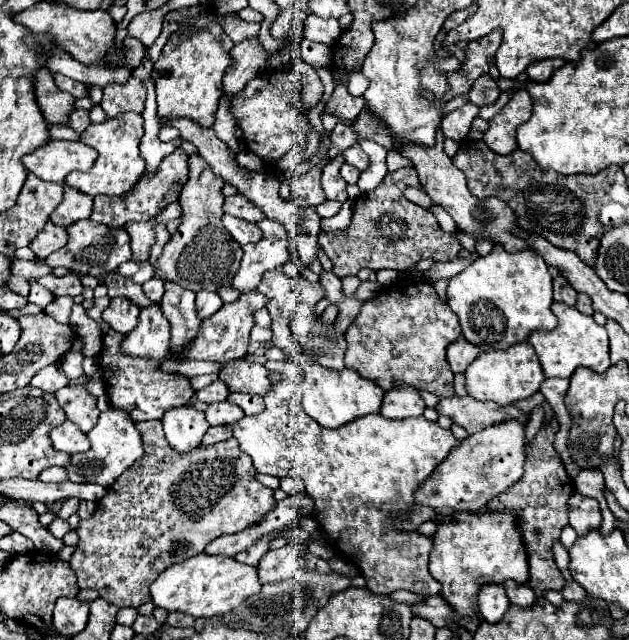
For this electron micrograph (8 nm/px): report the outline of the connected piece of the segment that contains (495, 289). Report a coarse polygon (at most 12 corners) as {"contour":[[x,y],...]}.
{"contour":[[495,244],[449,280],[465,340],[507,350],[551,330],[551,274]]}

